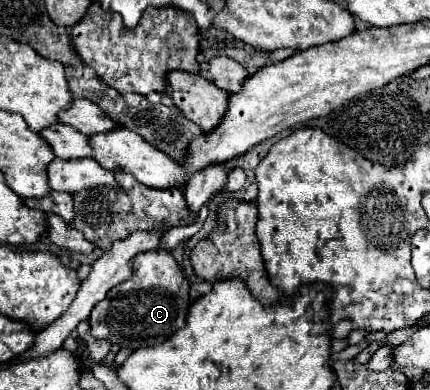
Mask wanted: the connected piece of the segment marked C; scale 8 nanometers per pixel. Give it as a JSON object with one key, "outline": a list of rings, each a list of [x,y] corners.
{"outline":[[[147,251],[133,259],[133,275],[113,287],[107,297],[97,303],[89,315],[91,335],[95,339],[109,339],[111,345],[141,349],[165,343],[175,331],[185,327],[189,309],[189,281],[181,275],[169,251]]]}

